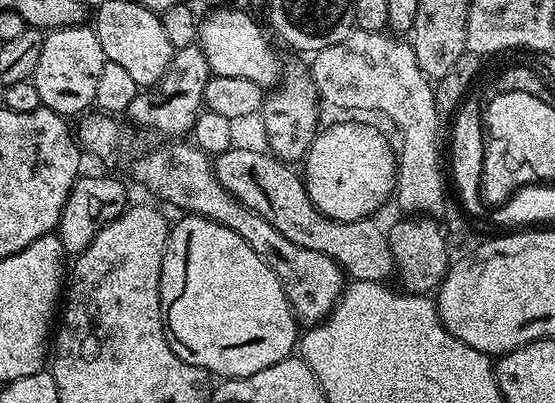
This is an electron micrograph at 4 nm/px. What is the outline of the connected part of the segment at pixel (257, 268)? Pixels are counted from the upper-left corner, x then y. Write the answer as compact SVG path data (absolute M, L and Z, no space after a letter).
M185 214L180 218L182 220L169 229L161 267L161 310L171 350L175 350L183 362L199 366L217 378L259 374L259 370L267 370L267 366L275 366L275 362L290 359L299 344L299 321L271 266L267 266L235 230L205 216Z

